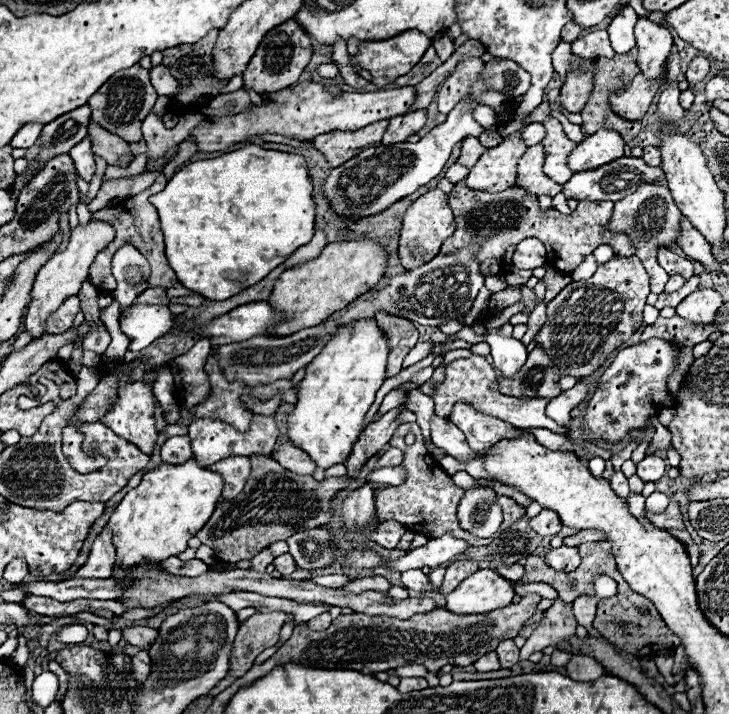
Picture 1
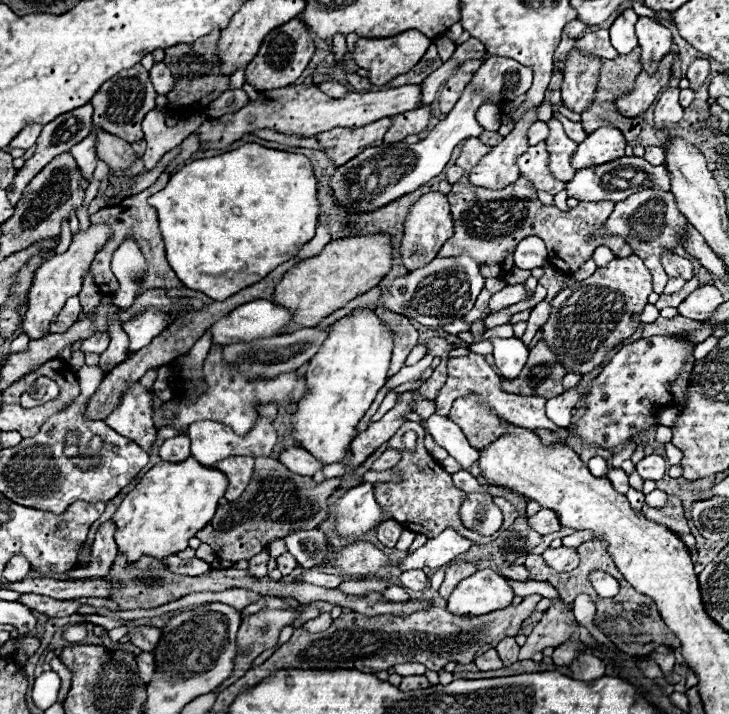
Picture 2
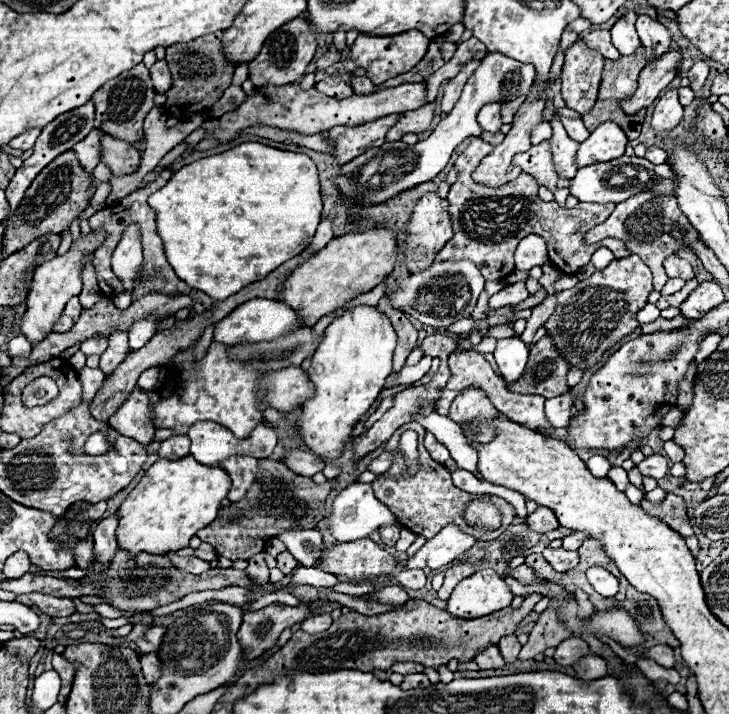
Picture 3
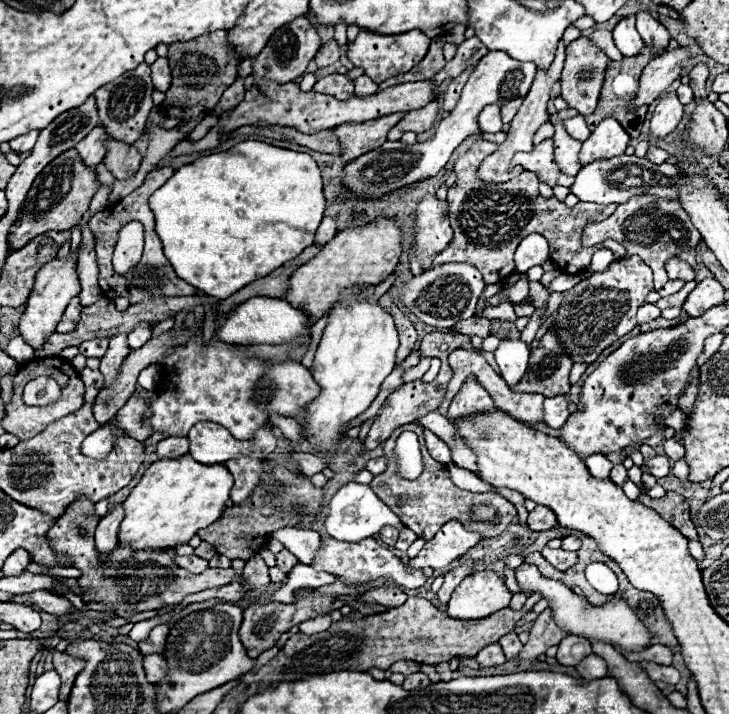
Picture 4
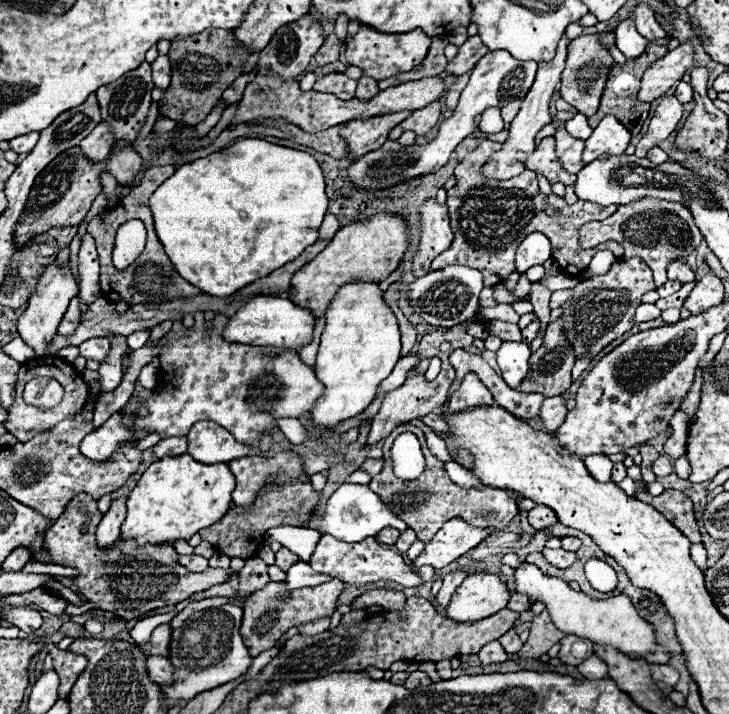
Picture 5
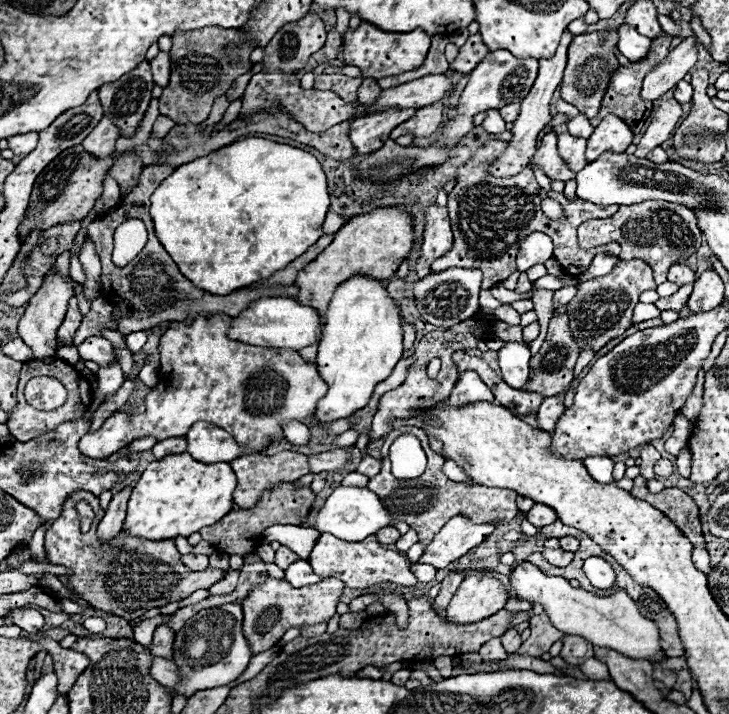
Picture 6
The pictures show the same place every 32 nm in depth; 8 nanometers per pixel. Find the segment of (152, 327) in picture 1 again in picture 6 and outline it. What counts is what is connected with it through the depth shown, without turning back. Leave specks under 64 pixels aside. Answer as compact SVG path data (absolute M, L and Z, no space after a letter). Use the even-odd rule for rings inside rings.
M134 332L134 334L128 334L128 336L126 336L128 350L130 350L130 352L138 352L138 350L142 350L142 346L144 346L146 338L148 338L148 336L146 336L144 332Z

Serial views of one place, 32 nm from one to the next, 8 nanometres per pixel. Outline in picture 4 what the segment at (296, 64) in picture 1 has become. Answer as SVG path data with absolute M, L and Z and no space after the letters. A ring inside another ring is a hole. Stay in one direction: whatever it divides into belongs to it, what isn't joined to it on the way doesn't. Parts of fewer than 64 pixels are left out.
M308 16L296 18L294 22L278 28L272 34L272 38L266 44L266 48L256 56L256 62L252 66L254 68L252 76L256 80L260 80L260 78L274 78L276 82L292 82L292 80L296 80L298 76L304 74L308 62L314 58L318 48L320 48L318 26Z

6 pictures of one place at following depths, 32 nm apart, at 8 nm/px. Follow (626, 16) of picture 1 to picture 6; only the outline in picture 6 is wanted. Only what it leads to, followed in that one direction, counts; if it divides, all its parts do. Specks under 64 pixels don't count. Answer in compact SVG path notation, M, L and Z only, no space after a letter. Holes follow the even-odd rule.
M622 24L620 28L620 40L618 40L618 50L630 60L630 62L640 62L648 56L652 48L652 38L646 38L638 34L632 26Z

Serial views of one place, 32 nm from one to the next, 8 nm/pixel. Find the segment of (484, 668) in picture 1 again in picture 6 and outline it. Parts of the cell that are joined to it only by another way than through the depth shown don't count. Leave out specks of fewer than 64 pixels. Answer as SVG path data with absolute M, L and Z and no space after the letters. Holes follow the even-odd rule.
M492 638L490 642L486 642L482 648L480 648L480 656L482 660L504 660L508 654L502 646L502 640L500 638Z

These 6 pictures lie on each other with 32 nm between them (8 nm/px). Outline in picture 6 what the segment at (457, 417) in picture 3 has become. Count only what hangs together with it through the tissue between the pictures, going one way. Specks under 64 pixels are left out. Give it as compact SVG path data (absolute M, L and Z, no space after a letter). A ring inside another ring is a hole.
M466 370L458 376L456 386L452 388L452 394L448 398L450 404L454 406L462 406L462 402L478 402L478 400L486 400L486 402L494 402L494 394L492 390L478 378L478 374L474 370Z

